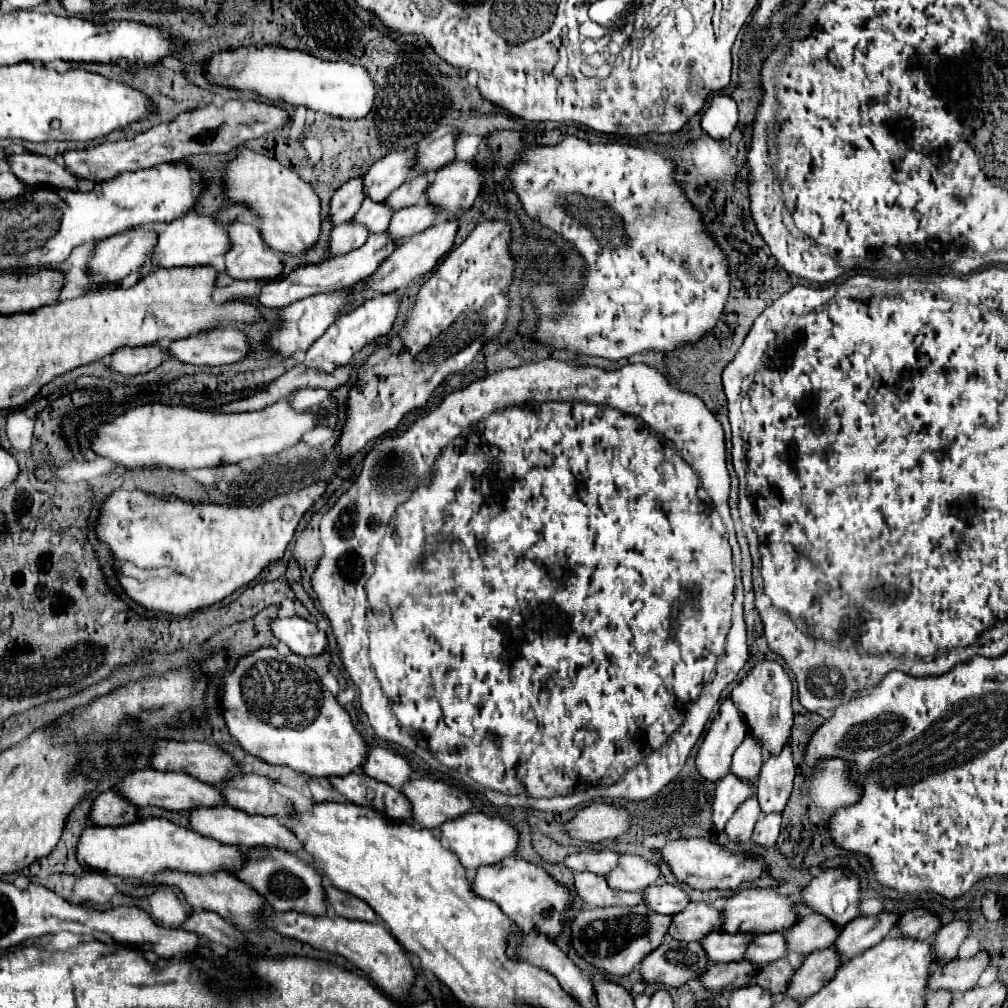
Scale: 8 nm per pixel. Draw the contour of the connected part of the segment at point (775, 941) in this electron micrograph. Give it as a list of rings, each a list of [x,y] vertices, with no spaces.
[[[762,933],[750,943],[746,951],[746,959],[754,963],[756,967],[762,967],[766,963],[772,963],[776,959],[782,959],[788,955],[788,941],[784,933]]]

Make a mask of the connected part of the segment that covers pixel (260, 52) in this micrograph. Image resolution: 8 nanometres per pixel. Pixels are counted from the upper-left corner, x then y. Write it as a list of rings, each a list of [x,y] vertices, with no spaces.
[[[248,47],[220,53],[208,59],[206,71],[212,83],[236,87],[240,91],[256,91],[268,101],[282,99],[340,119],[366,117],[376,97],[376,81],[366,67],[346,61],[322,61],[302,51],[286,51],[282,47]]]

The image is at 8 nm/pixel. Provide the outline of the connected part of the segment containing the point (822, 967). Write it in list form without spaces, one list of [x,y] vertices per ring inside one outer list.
[[[826,947],[826,949],[812,951],[808,959],[802,963],[802,967],[796,971],[788,987],[788,997],[806,1001],[836,975],[840,965],[842,965],[842,957],[838,949]]]

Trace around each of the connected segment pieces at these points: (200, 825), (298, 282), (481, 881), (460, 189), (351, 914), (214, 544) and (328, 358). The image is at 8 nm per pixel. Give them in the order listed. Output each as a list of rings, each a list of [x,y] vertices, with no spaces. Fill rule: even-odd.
[[[220,805],[220,807],[198,807],[190,811],[190,823],[192,829],[212,837],[224,845],[244,845],[244,847],[274,847],[274,849],[284,849],[284,851],[300,851],[302,843],[298,843],[296,835],[292,829],[288,829],[278,817],[262,817],[262,815],[248,815],[240,809],[234,809],[230,805]]]
[[[382,231],[382,233],[372,233],[368,237],[368,241],[346,253],[346,255],[340,255],[340,257],[334,257],[330,261],[324,261],[320,265],[306,265],[306,267],[298,267],[296,271],[292,271],[288,277],[282,277],[278,281],[270,281],[262,287],[262,293],[256,297],[256,301],[268,309],[284,309],[288,307],[290,303],[294,301],[300,301],[300,299],[306,299],[310,295],[318,295],[318,293],[326,293],[326,291],[338,291],[342,287],[348,287],[350,283],[358,283],[358,279],[366,279],[370,277],[378,265],[382,261],[386,261],[386,257],[392,255],[392,251],[396,251],[396,247],[400,245],[402,241],[400,239],[392,239],[392,235],[388,231]]]
[[[520,857],[504,859],[494,867],[480,867],[474,877],[472,889],[482,899],[494,901],[522,933],[538,931],[548,939],[554,939],[562,933],[566,925],[566,907],[574,901],[570,889],[564,883],[556,881],[542,867]]]
[[[452,161],[438,169],[428,187],[428,201],[438,205],[440,211],[454,215],[456,207],[466,211],[478,197],[484,183],[482,167],[472,161]]]
[[[326,887],[326,901],[328,901],[328,907],[332,907],[332,911],[338,917],[354,919],[354,921],[368,921],[368,923],[376,921],[376,913],[368,907],[368,903],[364,903],[362,899],[346,891]]]
[[[316,483],[298,491],[276,495],[256,507],[230,507],[230,505],[190,505],[178,499],[156,499],[136,489],[118,487],[102,501],[100,515],[96,519],[96,537],[106,543],[112,555],[120,561],[130,561],[142,573],[140,577],[122,577],[118,583],[124,593],[138,605],[162,613],[186,615],[190,611],[208,607],[232,595],[236,589],[244,587],[260,575],[260,571],[284,555],[286,545],[294,537],[294,529],[302,515],[312,507],[314,501],[322,497],[326,483]]]
[[[380,293],[368,299],[368,303],[362,303],[360,307],[356,307],[354,311],[340,315],[336,323],[332,323],[328,331],[310,345],[310,349],[306,351],[304,365],[318,371],[326,371],[326,373],[334,371],[340,365],[346,365],[352,359],[352,355],[358,353],[364,345],[392,331],[392,325],[398,315],[398,307],[400,307],[400,299],[394,293]]]

